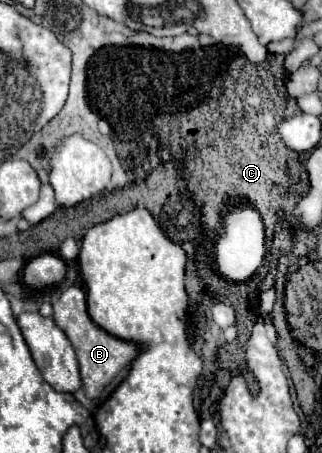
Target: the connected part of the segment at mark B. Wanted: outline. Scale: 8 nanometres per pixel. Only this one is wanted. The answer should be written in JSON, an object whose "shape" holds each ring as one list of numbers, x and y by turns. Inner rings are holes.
{"shape":[[71,286,65,292,61,292,53,300,53,320,55,324,67,334,71,340,77,360,79,360,79,370,81,370,81,380,83,380,83,390,87,398,99,398,103,388,117,376,117,372,125,366,129,366,135,356,139,354,137,344,119,340,105,330,101,330,87,314,87,304,85,304,85,292,79,286]]}

